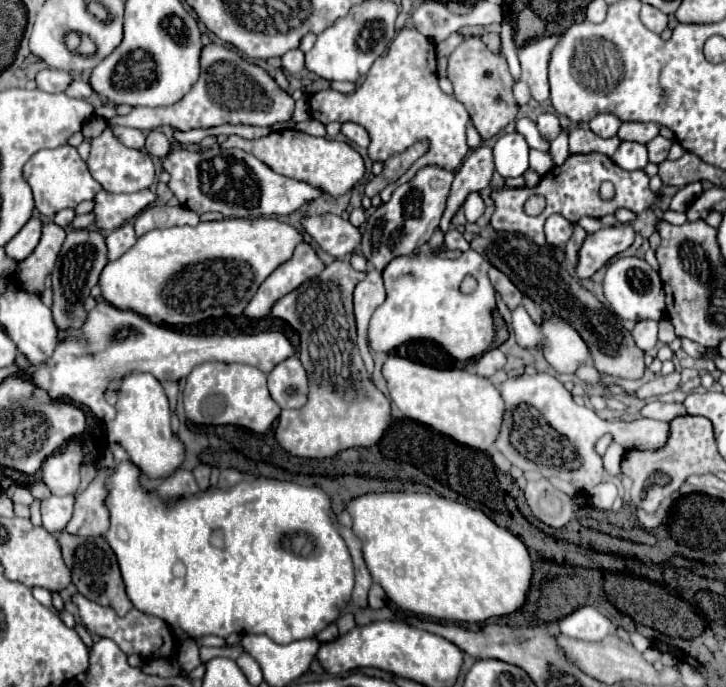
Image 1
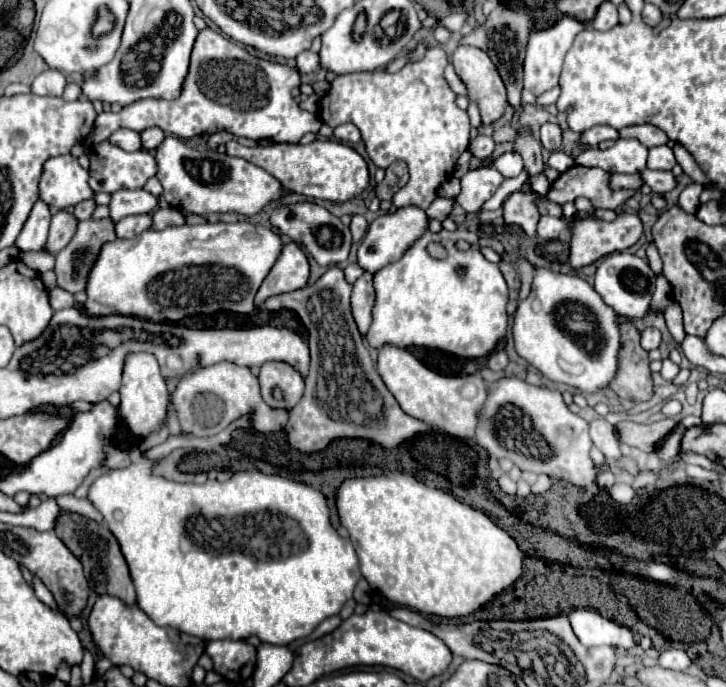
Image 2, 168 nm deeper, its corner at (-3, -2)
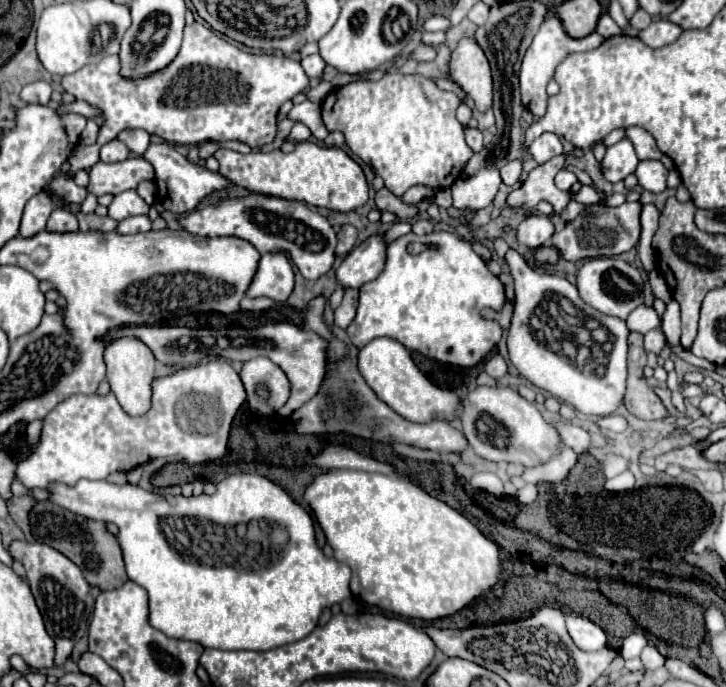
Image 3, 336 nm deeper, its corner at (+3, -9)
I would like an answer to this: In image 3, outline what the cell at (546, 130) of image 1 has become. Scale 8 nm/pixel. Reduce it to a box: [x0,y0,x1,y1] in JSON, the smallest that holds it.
[528,132,564,164]

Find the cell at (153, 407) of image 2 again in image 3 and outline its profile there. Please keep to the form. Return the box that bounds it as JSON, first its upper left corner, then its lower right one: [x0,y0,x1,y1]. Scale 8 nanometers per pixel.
[104,336,154,416]

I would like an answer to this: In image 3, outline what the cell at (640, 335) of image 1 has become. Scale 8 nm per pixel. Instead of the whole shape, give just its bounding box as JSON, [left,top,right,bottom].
[644,328,666,354]

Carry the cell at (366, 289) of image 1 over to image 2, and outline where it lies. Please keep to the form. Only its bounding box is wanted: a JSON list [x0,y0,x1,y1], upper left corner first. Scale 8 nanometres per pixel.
[352,271,376,335]

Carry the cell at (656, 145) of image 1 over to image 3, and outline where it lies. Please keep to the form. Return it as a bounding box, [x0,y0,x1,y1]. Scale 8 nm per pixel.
[634,160,668,194]

